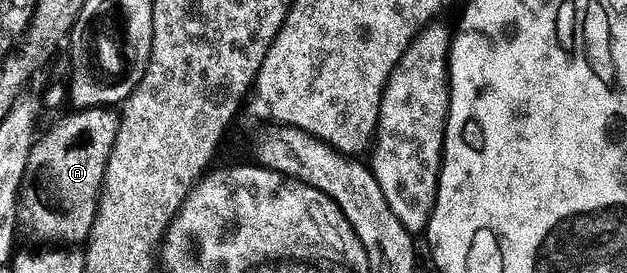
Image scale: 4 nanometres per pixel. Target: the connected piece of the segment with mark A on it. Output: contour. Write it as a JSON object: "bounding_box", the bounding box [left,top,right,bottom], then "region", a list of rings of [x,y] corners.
{"bounding_box":[18,107,120,246],"region":[[[113,107],[84,108],[71,113],[35,139],[18,201],[19,225],[26,227],[28,235],[48,240],[52,246],[82,246],[89,241],[120,119]]]}

